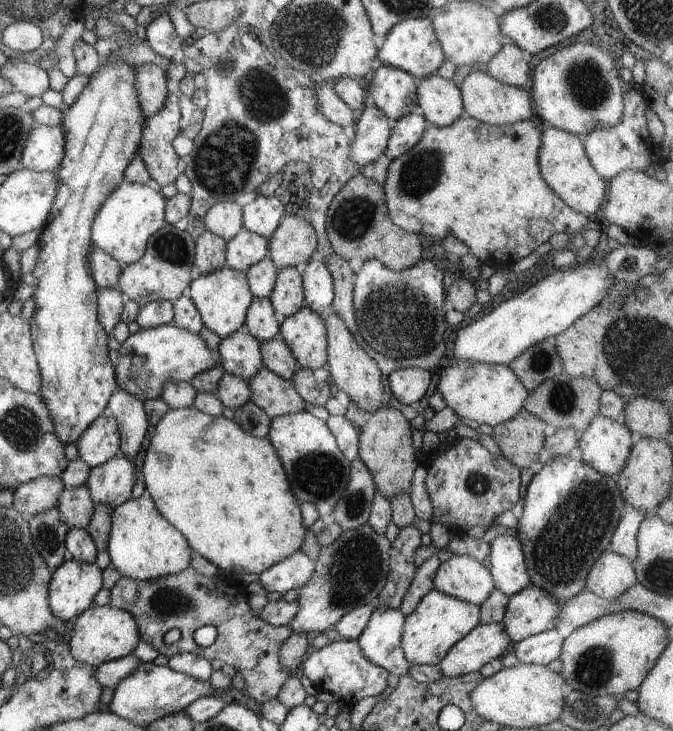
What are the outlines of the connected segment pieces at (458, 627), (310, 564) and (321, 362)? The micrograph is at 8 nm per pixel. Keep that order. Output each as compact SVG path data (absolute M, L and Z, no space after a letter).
M433 589L420 600L416 610L405 618L401 638L403 654L412 665L437 666L454 644L481 624L479 619L480 610L477 605L460 601Z
M298 550L260 574L259 580L267 592L279 592L284 595L290 590L304 586L312 577L314 570L314 560Z
M303 307L293 316L286 318L279 328L278 337L288 346L301 369L315 371L327 364L327 329L320 314L313 312L310 308Z

